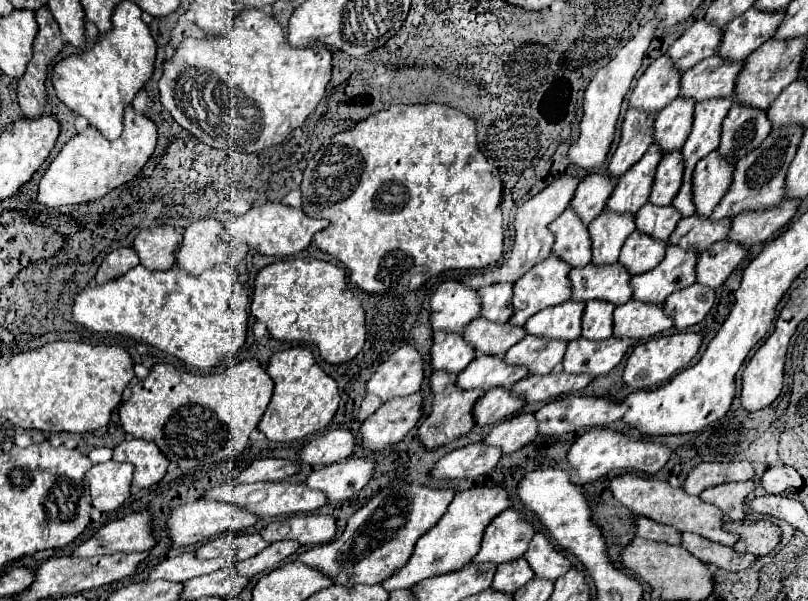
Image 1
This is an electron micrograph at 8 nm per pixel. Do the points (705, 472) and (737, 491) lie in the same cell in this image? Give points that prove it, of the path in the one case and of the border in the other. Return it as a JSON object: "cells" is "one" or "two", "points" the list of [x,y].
{"cells":"two","points":[[699,496],[707,488],[712,488],[713,486],[718,486],[719,484],[726,484],[729,482],[742,482],[753,479]]}

